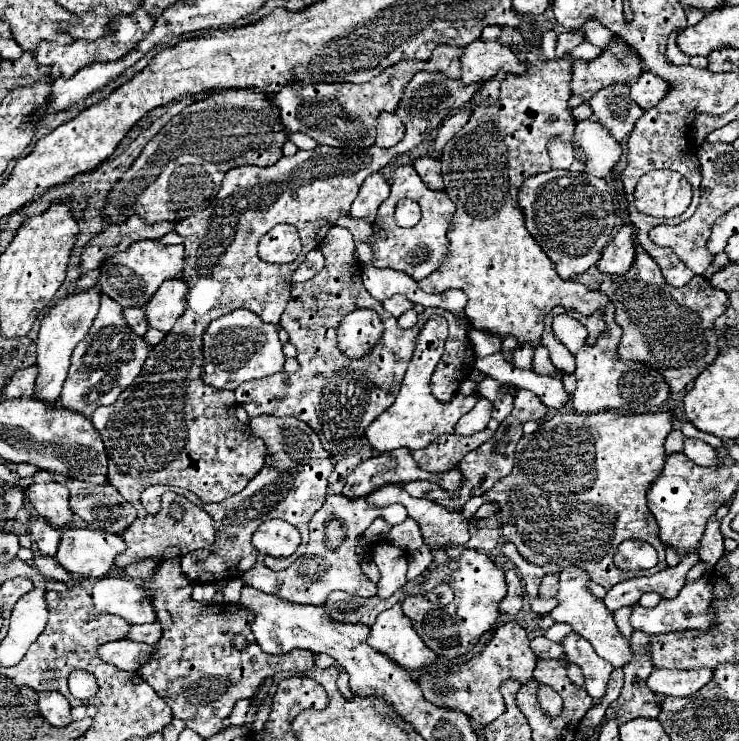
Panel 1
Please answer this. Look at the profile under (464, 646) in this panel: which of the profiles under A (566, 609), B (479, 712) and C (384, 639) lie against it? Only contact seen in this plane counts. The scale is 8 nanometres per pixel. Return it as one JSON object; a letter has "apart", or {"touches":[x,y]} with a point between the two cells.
{"A":"apart","B":{"touches":[448,659]},"C":{"touches":[417,633]}}

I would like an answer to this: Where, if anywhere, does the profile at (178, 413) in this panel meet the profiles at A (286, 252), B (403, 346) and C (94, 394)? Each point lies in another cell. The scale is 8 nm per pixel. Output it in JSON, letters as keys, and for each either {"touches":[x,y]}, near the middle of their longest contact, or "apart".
{"A":{"touches":[269,261]},"B":{"touches":[286,304]},"C":{"touches":[125,387]}}

